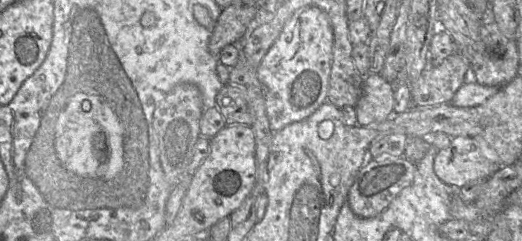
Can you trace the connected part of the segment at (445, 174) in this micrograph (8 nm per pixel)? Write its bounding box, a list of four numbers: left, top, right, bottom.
[434,136,501,189]

